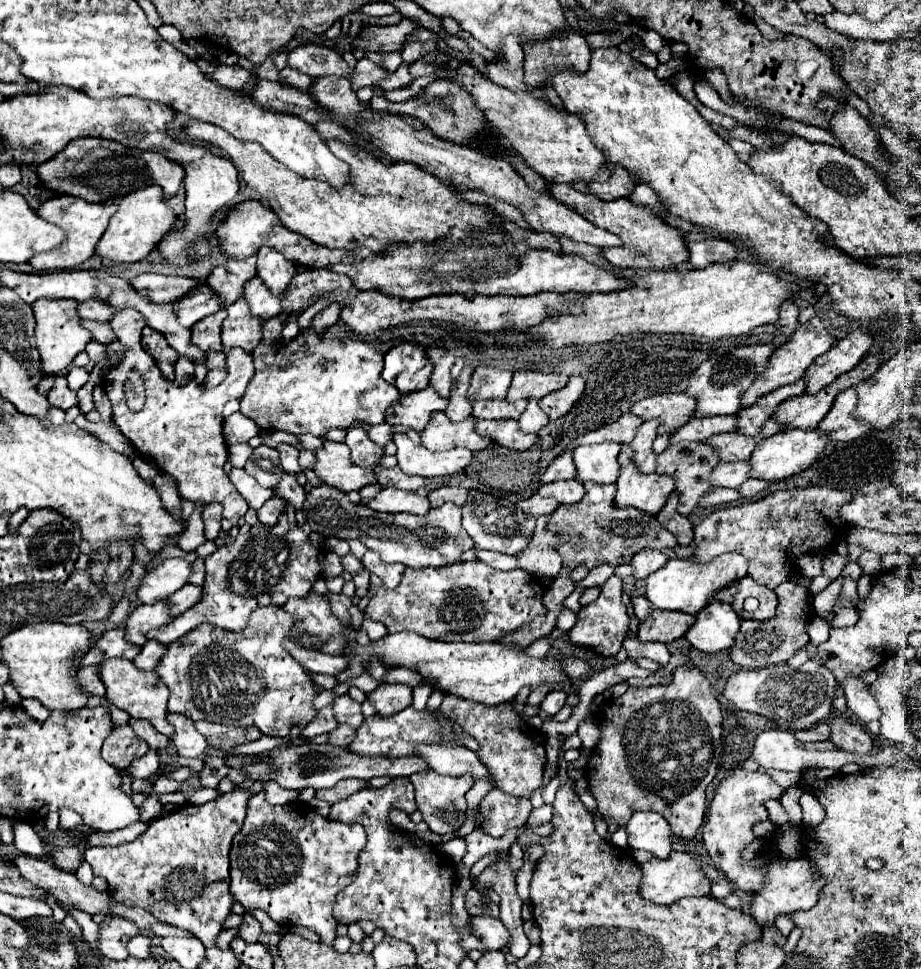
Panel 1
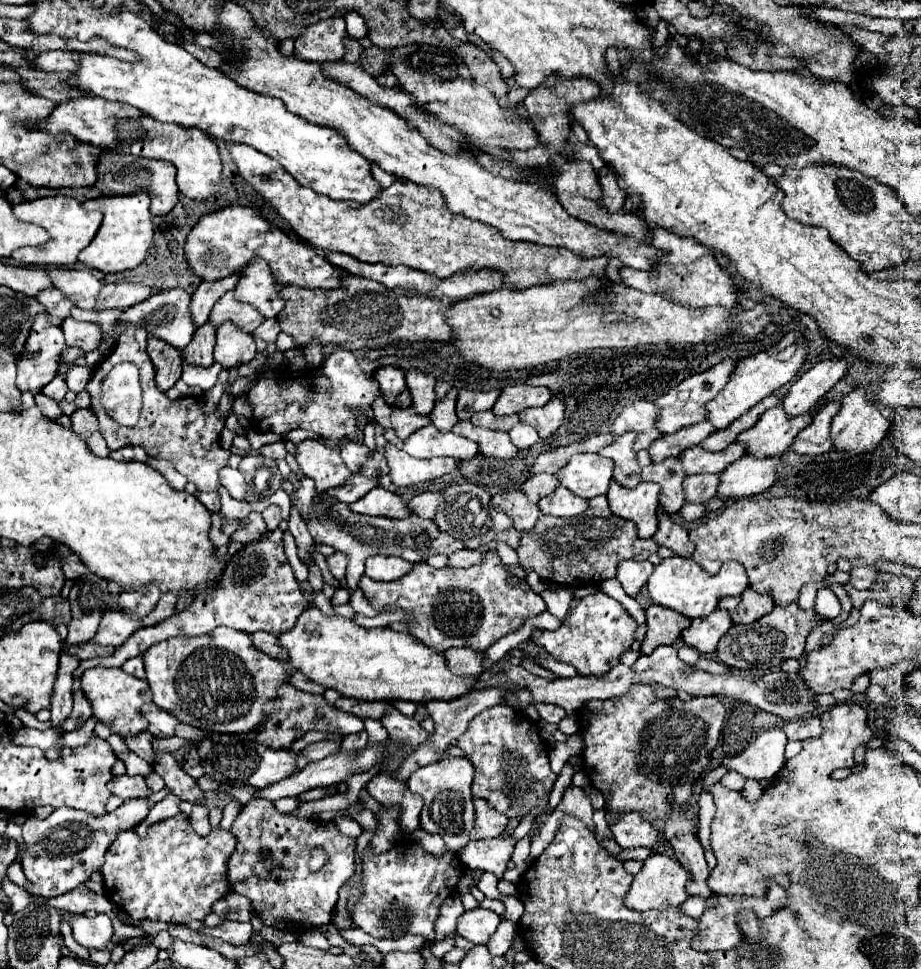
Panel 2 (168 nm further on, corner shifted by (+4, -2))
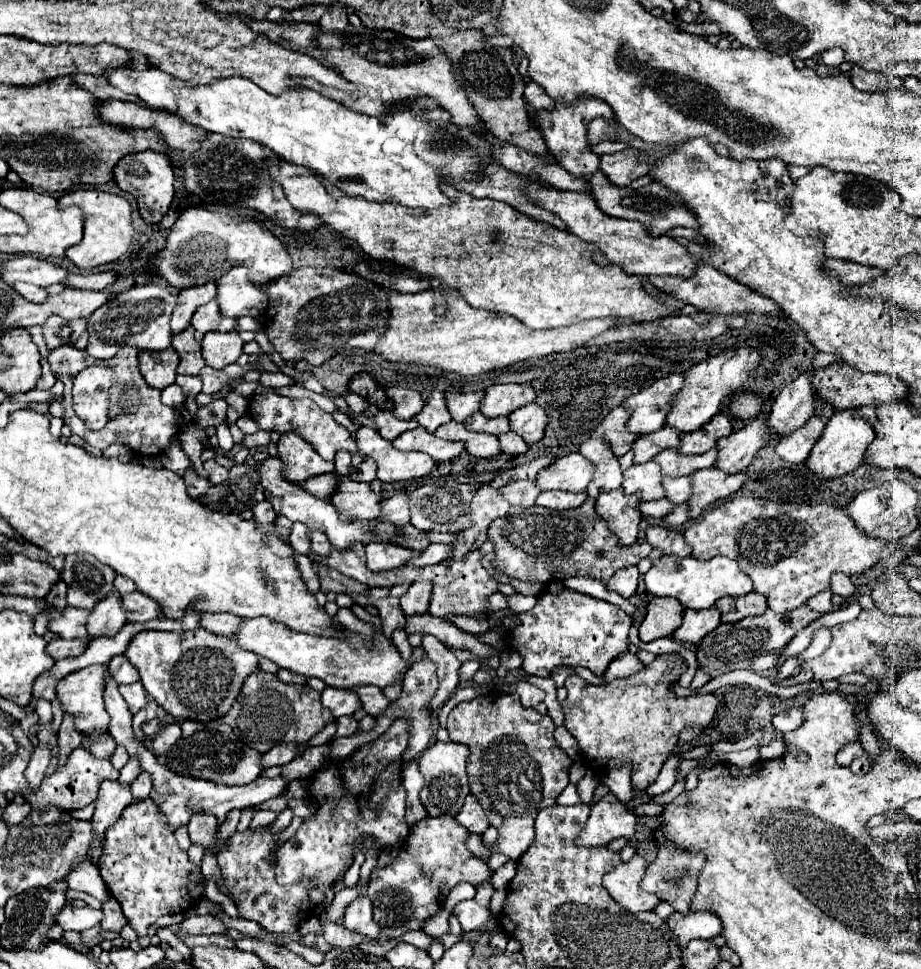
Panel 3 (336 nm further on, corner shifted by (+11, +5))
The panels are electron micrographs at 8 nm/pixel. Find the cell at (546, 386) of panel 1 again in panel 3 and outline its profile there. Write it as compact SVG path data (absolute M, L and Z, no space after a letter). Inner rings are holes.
M528 384L488 386L484 392L484 400L480 404L480 412L488 418L508 416L516 408L532 404L534 400L536 400L536 392Z

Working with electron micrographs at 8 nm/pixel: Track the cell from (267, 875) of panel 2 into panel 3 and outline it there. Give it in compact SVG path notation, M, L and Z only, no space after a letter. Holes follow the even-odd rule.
M268 828L258 832L236 832L226 850L218 854L218 868L224 878L224 892L234 896L238 912L246 920L258 922L268 932L296 932L310 916L310 898L306 884L298 882L292 886L280 886L274 878L274 864L268 862L268 854L274 848L278 836L272 836Z

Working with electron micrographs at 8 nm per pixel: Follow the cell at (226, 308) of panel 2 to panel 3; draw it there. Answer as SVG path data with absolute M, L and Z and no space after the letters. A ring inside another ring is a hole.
M212 300L210 304L204 304L202 308L198 308L192 316L192 326L196 330L196 340L202 340L206 332L230 332L234 328L236 320L234 318L226 318L226 316L220 316L220 310L218 310L218 304Z

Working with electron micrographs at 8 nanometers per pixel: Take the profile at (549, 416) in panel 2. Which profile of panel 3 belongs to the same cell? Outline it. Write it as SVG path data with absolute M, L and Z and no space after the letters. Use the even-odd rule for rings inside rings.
M538 404L522 406L522 408L514 410L508 418L510 418L510 430L514 430L518 436L522 436L528 446L542 440L548 418L546 418L546 412Z

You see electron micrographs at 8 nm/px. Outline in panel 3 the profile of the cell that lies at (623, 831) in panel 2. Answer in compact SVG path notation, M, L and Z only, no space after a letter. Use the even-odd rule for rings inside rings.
M604 796L592 806L586 826L582 828L576 844L580 846L606 846L614 838L632 838L636 832L636 816L614 796Z

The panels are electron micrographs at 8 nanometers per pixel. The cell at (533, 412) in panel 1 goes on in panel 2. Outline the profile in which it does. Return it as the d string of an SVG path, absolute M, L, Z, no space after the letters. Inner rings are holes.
M517 423L517 427L513 427L509 431L509 437L511 441L519 447L519 449L529 449L531 445L535 445L539 441L539 435L533 427L529 427L529 423Z

